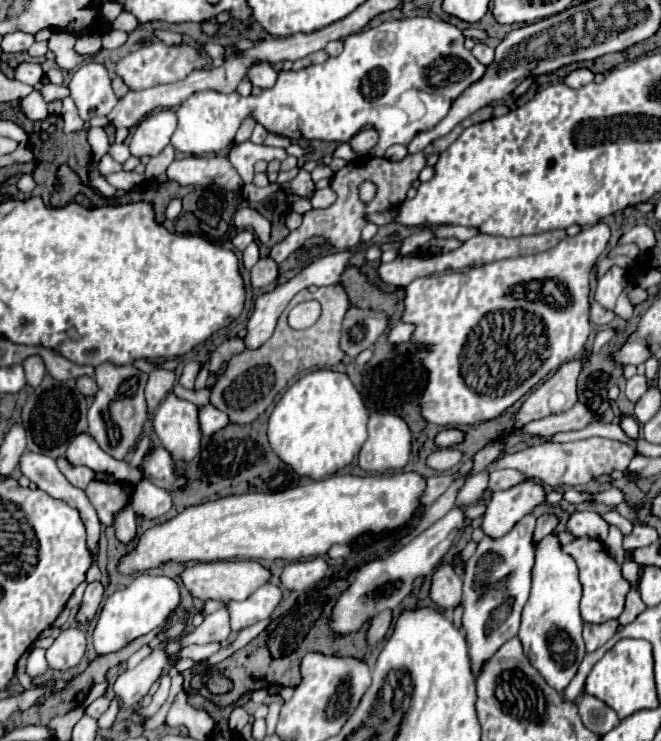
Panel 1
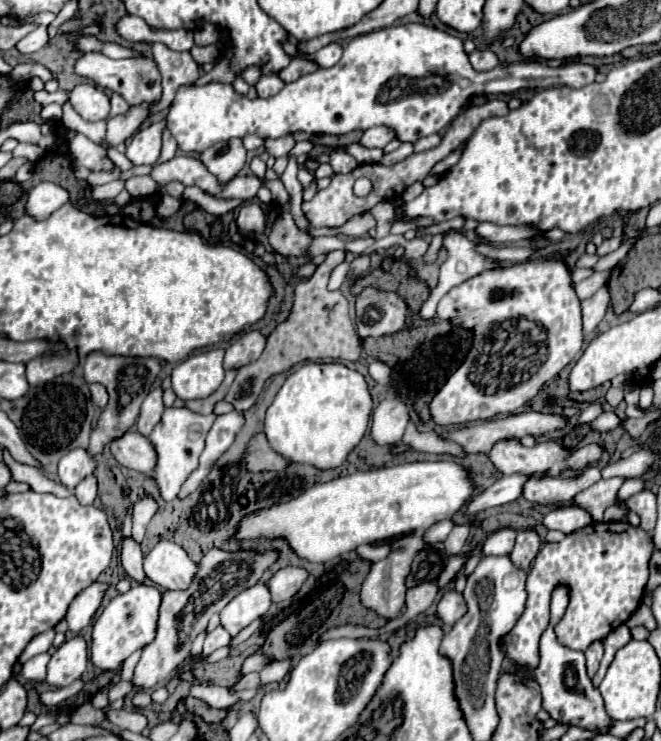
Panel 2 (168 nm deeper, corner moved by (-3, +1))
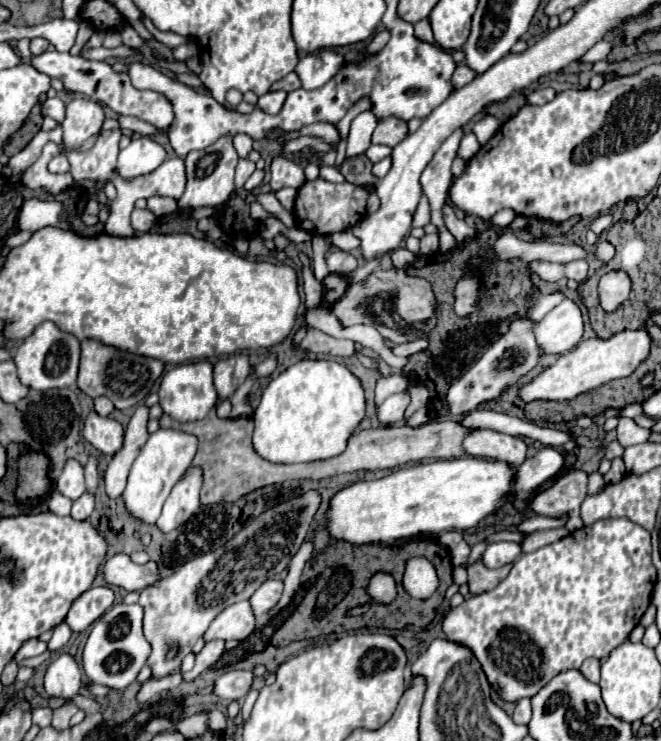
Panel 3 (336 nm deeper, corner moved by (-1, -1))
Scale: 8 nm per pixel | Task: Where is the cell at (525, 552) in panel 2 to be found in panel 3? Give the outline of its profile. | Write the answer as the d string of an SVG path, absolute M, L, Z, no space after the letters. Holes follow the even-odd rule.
M482 561L468 569L468 587L472 595L480 595L492 591L510 571L512 565L504 565L502 569L488 569Z

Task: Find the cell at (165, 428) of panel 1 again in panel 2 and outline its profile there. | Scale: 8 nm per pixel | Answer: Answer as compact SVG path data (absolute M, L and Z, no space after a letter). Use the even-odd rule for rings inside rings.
M166 407L160 423L148 435L148 439L152 441L152 445L156 447L156 453L158 453L154 477L160 487L160 493L166 501L170 501L178 495L182 483L190 477L190 471L194 471L194 467L198 467L198 459L202 455L206 433L210 431L215 419L216 415L213 413L200 415L200 413L190 411L188 407Z

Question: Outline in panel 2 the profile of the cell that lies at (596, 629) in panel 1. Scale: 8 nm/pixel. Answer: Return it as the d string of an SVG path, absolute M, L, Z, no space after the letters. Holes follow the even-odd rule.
M598 639L598 643L592 643L592 645L586 649L586 667L588 667L588 677L594 677L598 665L600 665L602 655L604 655L604 639Z

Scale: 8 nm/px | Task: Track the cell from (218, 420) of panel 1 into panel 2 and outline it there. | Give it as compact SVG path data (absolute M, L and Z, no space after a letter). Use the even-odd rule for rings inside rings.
M238 411L226 413L226 415L218 415L208 437L206 437L206 449L200 455L200 465L198 469L186 479L186 483L180 489L180 497L188 497L208 475L210 467L216 463L216 459L232 445L236 433L242 429L244 425L244 415Z

